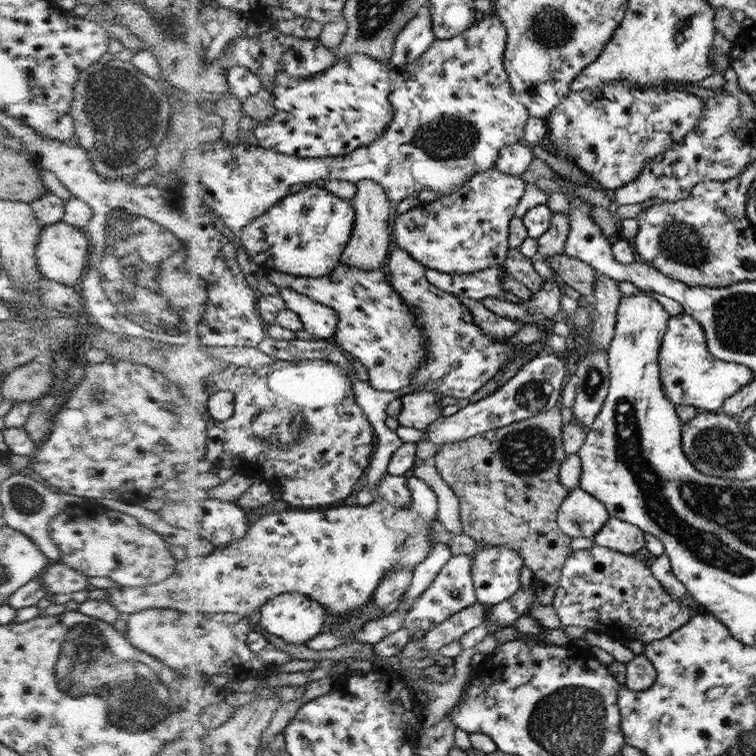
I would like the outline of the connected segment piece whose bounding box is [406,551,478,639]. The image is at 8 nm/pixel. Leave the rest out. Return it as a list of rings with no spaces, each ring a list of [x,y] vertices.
[[[475,551],[470,554],[454,555],[438,573],[436,582],[417,600],[406,622],[406,627],[412,631],[414,639],[435,630],[441,622],[478,601],[475,594],[474,576],[471,574],[474,557]]]

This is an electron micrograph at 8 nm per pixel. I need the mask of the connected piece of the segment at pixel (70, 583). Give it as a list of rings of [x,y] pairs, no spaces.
[[[61,561],[44,569],[40,578],[50,596],[54,594],[72,594],[72,592],[78,592],[78,590],[86,590],[89,586],[89,577],[73,568],[68,568]]]

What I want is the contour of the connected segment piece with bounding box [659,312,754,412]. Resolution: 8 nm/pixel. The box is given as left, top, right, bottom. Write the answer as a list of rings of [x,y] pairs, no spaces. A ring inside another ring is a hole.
[[[690,314],[671,316],[667,322],[659,353],[663,390],[676,405],[693,406],[703,411],[719,412],[724,402],[744,388],[754,377],[750,367],[714,358],[708,350],[702,325]]]

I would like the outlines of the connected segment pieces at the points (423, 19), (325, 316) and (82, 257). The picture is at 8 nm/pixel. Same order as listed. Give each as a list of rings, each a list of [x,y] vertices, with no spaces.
[[[428,4],[399,34],[392,65],[408,66],[420,60],[435,44],[436,39],[435,19],[432,18],[431,6]]]
[[[279,289],[286,300],[288,309],[297,312],[304,321],[305,329],[317,339],[335,338],[339,332],[339,311],[320,303],[306,294],[300,294],[292,289]]]
[[[59,221],[42,228],[42,235],[38,239],[35,255],[41,274],[60,284],[79,287],[86,272],[86,260],[88,260],[88,246],[90,239],[83,230],[75,228],[66,222]]]

